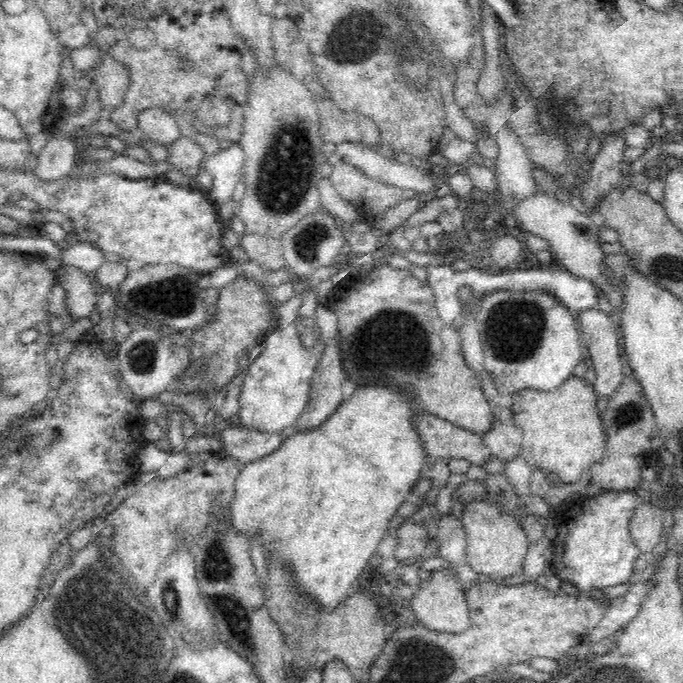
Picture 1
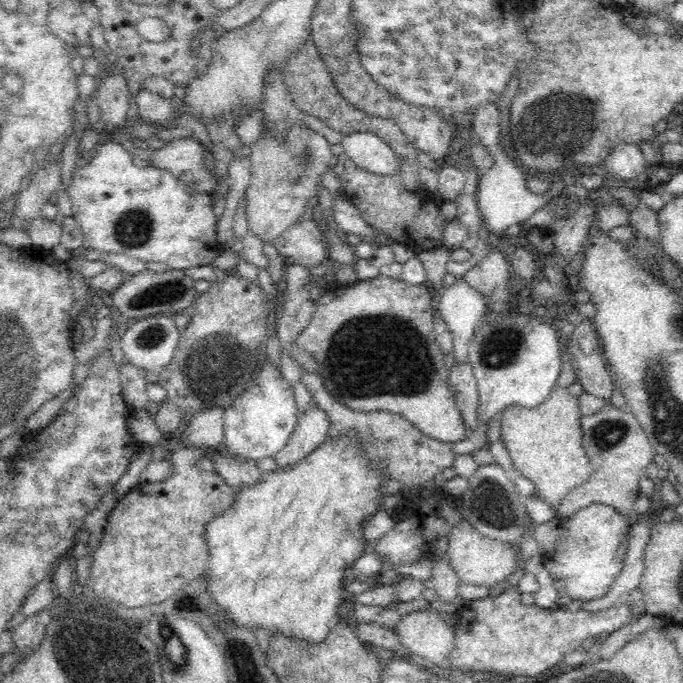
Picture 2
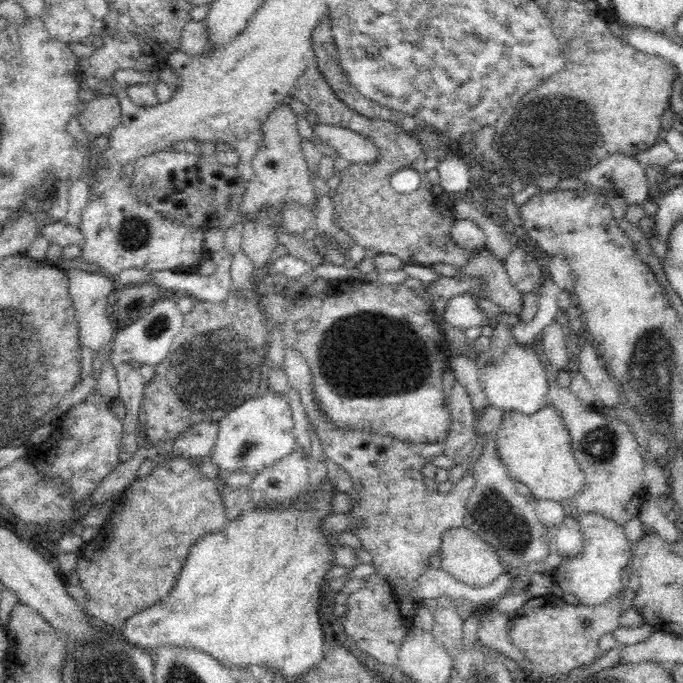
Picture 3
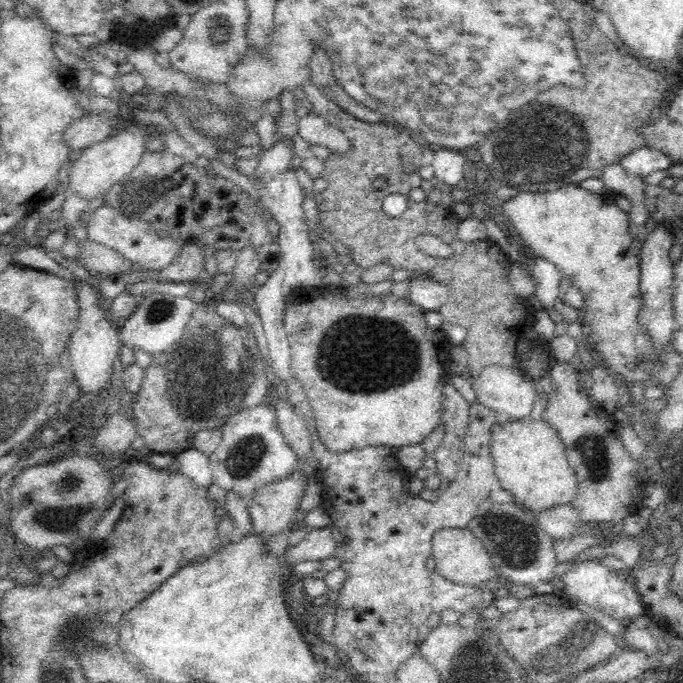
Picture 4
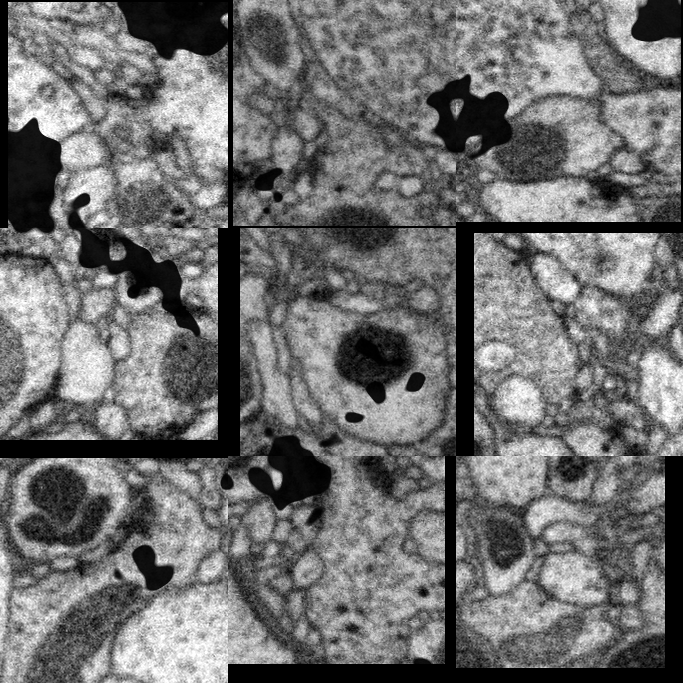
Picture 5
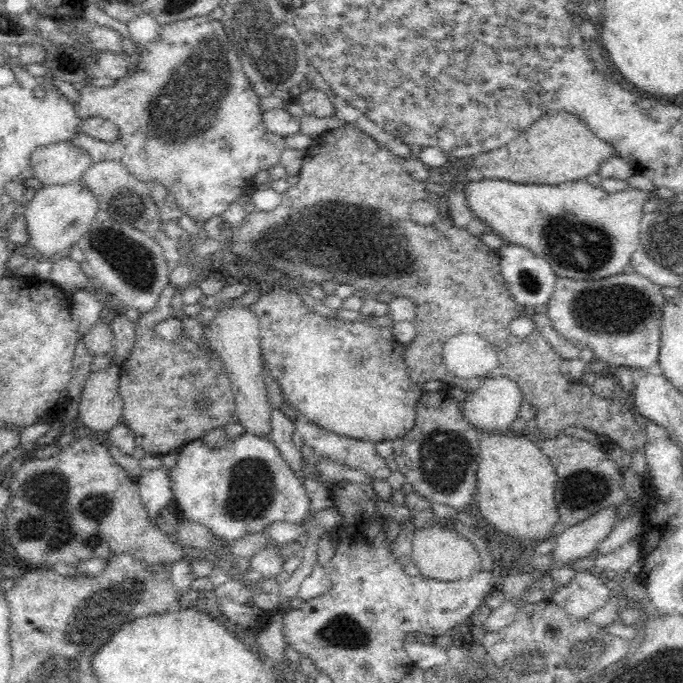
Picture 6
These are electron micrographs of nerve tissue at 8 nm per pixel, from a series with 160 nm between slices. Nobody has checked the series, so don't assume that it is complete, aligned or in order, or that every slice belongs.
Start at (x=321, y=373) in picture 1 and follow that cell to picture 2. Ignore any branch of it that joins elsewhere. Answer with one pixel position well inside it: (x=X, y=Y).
(x=311, y=431)

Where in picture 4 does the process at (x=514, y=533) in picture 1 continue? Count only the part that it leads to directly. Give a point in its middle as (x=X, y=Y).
(x=459, y=557)

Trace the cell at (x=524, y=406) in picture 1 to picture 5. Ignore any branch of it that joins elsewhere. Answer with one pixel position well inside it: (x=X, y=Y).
(x=505, y=459)

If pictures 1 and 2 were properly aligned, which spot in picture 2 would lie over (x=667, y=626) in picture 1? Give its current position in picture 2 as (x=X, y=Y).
(x=658, y=635)

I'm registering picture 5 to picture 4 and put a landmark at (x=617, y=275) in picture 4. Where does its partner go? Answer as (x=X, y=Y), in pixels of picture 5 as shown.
(x=635, y=280)

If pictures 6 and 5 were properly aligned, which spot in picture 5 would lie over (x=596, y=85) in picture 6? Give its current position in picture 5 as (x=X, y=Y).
(x=593, y=79)

